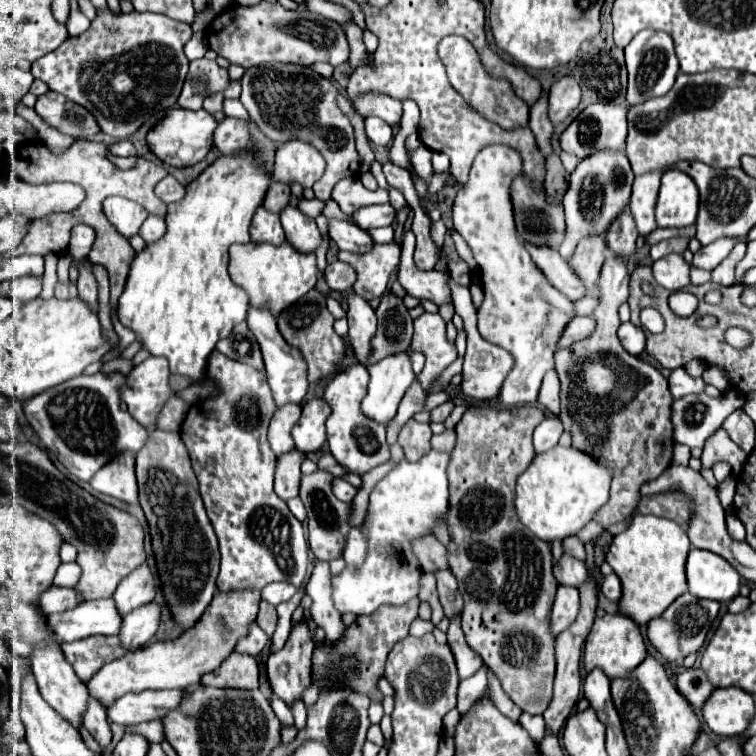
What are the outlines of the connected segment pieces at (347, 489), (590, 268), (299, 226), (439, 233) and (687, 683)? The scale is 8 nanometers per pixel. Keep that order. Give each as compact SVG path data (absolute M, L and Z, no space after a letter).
M336 477L336 479L334 479L332 489L334 489L334 493L338 495L338 499L340 499L340 501L344 501L344 503L350 503L350 501L354 499L356 491L358 491L354 485L350 485L348 481L344 481L344 479L340 479L340 477Z
M588 235L584 237L578 247L574 257L568 261L568 265L584 279L586 287L592 289L598 281L602 263L608 255L608 247L606 247L606 235Z
M286 207L280 213L282 227L286 231L286 241L300 253L316 253L322 243L322 235L308 215L296 207Z
M438 220L436 222L431 221L431 223L432 239L434 239L434 242L439 247L443 248L447 227L442 220Z
M686 669L684 673L676 675L676 687L678 691L686 697L686 701L696 709L700 711L704 701L710 697L710 693L714 691L714 687L708 683L704 671L700 669Z

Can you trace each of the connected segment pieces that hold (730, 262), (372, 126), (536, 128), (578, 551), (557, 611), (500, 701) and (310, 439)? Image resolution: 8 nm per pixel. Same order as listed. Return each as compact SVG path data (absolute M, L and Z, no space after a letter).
M738 243L732 249L732 253L711 272L711 281L723 286L732 285L735 278L735 267L738 261L744 257L744 253L746 253L746 245Z
M366 117L366 135L374 147L388 147L392 143L392 127L380 117Z
M542 91L540 99L530 107L528 127L534 131L540 151L544 153L544 157L548 157L548 155L552 153L552 147L550 147L552 123L550 123L550 119L548 119L548 93L546 93L546 91Z
M568 537L564 539L564 553L584 561L586 559L586 551L584 551L584 543L578 539L578 537Z
M560 585L554 607L552 607L552 633L558 635L566 627L570 627L578 615L578 609L580 609L578 589Z
M486 667L488 671L488 689L490 689L490 697L494 701L494 705L498 707L498 711L502 711L504 715L508 715L510 719L518 719L520 717L520 707L516 707L516 703L504 693L504 689L500 687L500 681L496 679L496 675Z
M310 399L302 407L302 415L292 429L296 449L304 453L314 453L326 443L324 421L330 415L330 407L322 399Z

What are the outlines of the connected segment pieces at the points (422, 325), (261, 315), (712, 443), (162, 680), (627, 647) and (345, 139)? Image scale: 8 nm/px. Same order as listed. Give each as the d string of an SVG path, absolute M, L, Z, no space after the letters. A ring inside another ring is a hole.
M424 312L414 319L413 326L410 351L420 351L426 357L426 365L416 379L428 391L430 383L456 359L456 347L450 345L446 323L438 313Z
M250 307L248 327L254 333L260 349L262 349L264 371L266 371L266 377L268 377L268 383L270 383L276 405L280 407L280 405L286 405L286 403L300 403L304 399L306 391L308 391L308 379L306 379L308 371L306 371L306 363L304 363L302 353L296 347L290 347L284 341L284 337L280 335L280 331L276 327L276 317L272 317L272 313L266 311L266 309Z
M718 427L704 443L700 459L702 459L702 467L712 467L718 461L728 461L733 473L740 475L746 463L746 457L748 455L728 437L728 433L722 427Z
M238 591L238 593L216 593L208 611L202 615L198 625L174 641L156 641L148 647L130 651L122 659L116 659L104 665L88 683L90 695L100 701L104 707L110 707L116 699L126 693L142 693L142 691L160 691L160 689L176 689L176 687L194 687L200 683L202 675L220 667L220 663L232 653L236 641L246 635L248 625L258 615L260 591ZM222 623L230 627L228 633L222 633Z
M604 615L598 617L592 625L590 635L586 637L586 645L584 645L584 669L592 671L592 669L602 669L608 679L616 679L616 677L628 677L632 669L636 669L644 659L646 659L646 645L644 645L644 637L640 633L640 627L624 617L624 615Z
M264 63L246 69L242 77L240 101L250 119L268 139L274 141L274 145L280 145L280 137L300 137L302 141L314 145L326 159L326 173L312 187L316 197L322 201L330 199L334 185L340 179L358 177L362 165L362 157L358 155L354 143L354 129L348 117L338 109L336 93L338 87L330 79L320 77L304 65Z

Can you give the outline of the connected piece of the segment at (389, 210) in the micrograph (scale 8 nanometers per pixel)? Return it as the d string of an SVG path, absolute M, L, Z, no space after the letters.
M384 203L384 205L362 207L352 217L354 217L354 221L362 229L374 229L374 227L388 227L388 225L392 225L394 219L396 219L396 211L394 211L394 207L390 203Z

